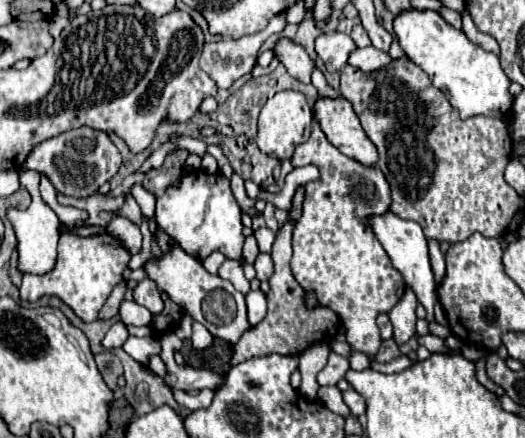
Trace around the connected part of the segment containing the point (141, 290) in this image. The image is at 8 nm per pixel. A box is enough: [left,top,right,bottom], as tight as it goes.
[134,278,164,314]

